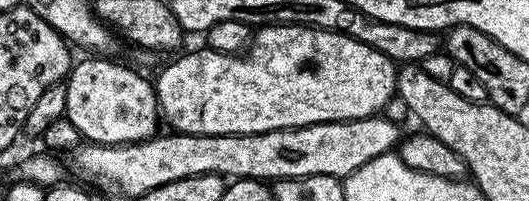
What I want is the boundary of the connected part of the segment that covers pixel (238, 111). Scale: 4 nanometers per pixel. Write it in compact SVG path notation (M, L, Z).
M265 24L255 29L252 43L248 45L246 51L243 54L237 54L231 56L230 54L222 54L216 52L213 48L207 46L201 47L201 52L188 52L185 56L177 55L176 61L173 64L168 64L160 72L160 77L155 77L154 87L156 89L156 106L162 113L163 123L168 123L167 126L174 132L185 132L186 134L218 134L219 136L241 136L242 134L254 134L255 132L273 132L279 128L305 128L311 124L325 124L326 122L334 122L335 120L361 120L367 116L374 116L380 114L383 108L386 106L386 102L391 96L396 95L396 73L398 71L397 65L386 54L382 54L378 50L374 50L370 46L366 46L362 42L358 42L354 38L350 38L346 34L338 34L337 32L331 32L330 30L322 30L321 28L307 28L301 24Z

